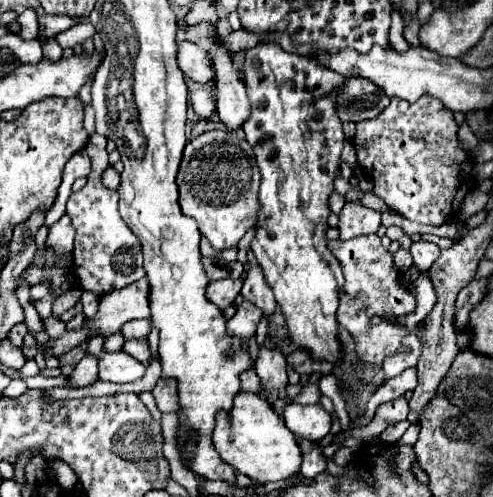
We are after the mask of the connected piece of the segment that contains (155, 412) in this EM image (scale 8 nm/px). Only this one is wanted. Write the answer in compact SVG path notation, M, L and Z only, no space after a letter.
M141 392L138 394L139 399L145 404L145 406L150 411L152 417L158 422L161 423L162 412L157 408L154 397L151 392Z

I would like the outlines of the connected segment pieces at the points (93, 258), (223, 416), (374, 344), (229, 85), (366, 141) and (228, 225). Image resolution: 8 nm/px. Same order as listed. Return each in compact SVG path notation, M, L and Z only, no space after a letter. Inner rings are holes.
M92 135L86 145L86 153L92 159L92 173L88 175L88 183L80 191L70 195L68 207L66 207L66 213L72 219L72 225L76 229L72 267L82 289L90 289L100 295L106 295L112 289L120 289L142 279L146 273L142 269L140 241L128 229L128 225L120 219L116 191L110 191L100 181L102 171L108 167L106 137Z
M240 391L234 399L232 411L220 411L220 415L216 415L212 443L228 465L254 481L280 481L300 471L302 459L294 433L286 429L282 417L274 413L270 401L264 401L256 393Z
M364 235L348 241L328 241L328 247L342 263L346 277L336 319L340 327L350 331L356 343L358 359L366 367L380 367L388 355L394 355L402 349L402 341L408 335L408 329L400 325L398 319L416 311L416 297L408 291L402 273L396 269L390 251L382 247L378 235ZM370 315L380 315L382 321L372 325Z
M214 45L214 89L218 101L218 117L230 127L242 127L250 115L250 101L246 97L244 81L232 65L232 57L224 47Z
M422 95L416 103L404 103L404 99L392 97L390 105L378 117L356 123L352 145L356 147L358 165L374 183L374 195L378 195L390 209L404 215L406 219L438 227L448 217L458 213L464 195L474 187L476 181L470 157L462 151L456 133L458 123L454 121L452 111L448 111L440 99Z
M210 129L192 139L182 155L178 171L180 207L184 215L192 215L200 233L210 241L214 251L236 247L244 233L254 227L258 213L260 171L248 141L236 131Z

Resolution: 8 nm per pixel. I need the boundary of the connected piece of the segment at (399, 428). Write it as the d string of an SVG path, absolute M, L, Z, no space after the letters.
M400 421L400 423L396 423L396 425L390 425L390 427L380 435L380 439L392 445L392 443L396 443L396 441L404 435L404 431L408 429L408 425L410 425L408 421Z

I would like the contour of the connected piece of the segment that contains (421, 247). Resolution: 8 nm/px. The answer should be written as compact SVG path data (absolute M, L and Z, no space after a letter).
M428 241L412 243L410 253L412 253L412 257L414 257L414 265L416 265L420 271L428 271L428 269L432 267L432 263L440 257L440 249L438 249L434 243L428 243Z

